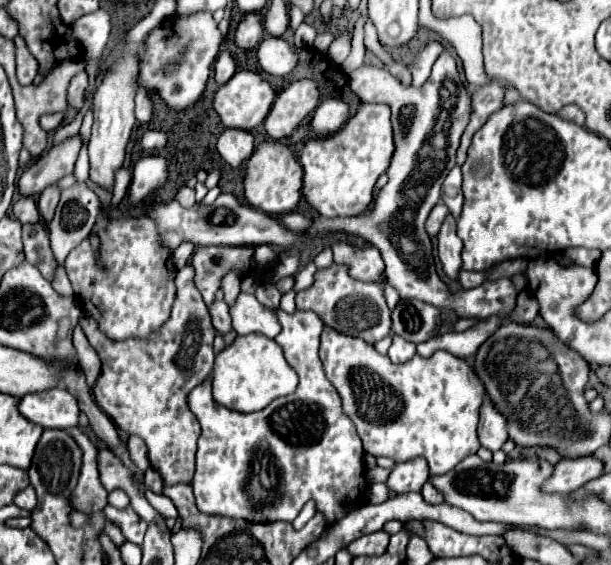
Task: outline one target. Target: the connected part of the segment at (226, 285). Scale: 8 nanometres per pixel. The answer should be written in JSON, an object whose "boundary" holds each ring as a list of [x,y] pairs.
{"boundary":[[[228,273],[222,281],[222,289],[226,293],[226,303],[228,305],[234,305],[236,303],[236,297],[240,295],[240,277],[236,273]]]}

